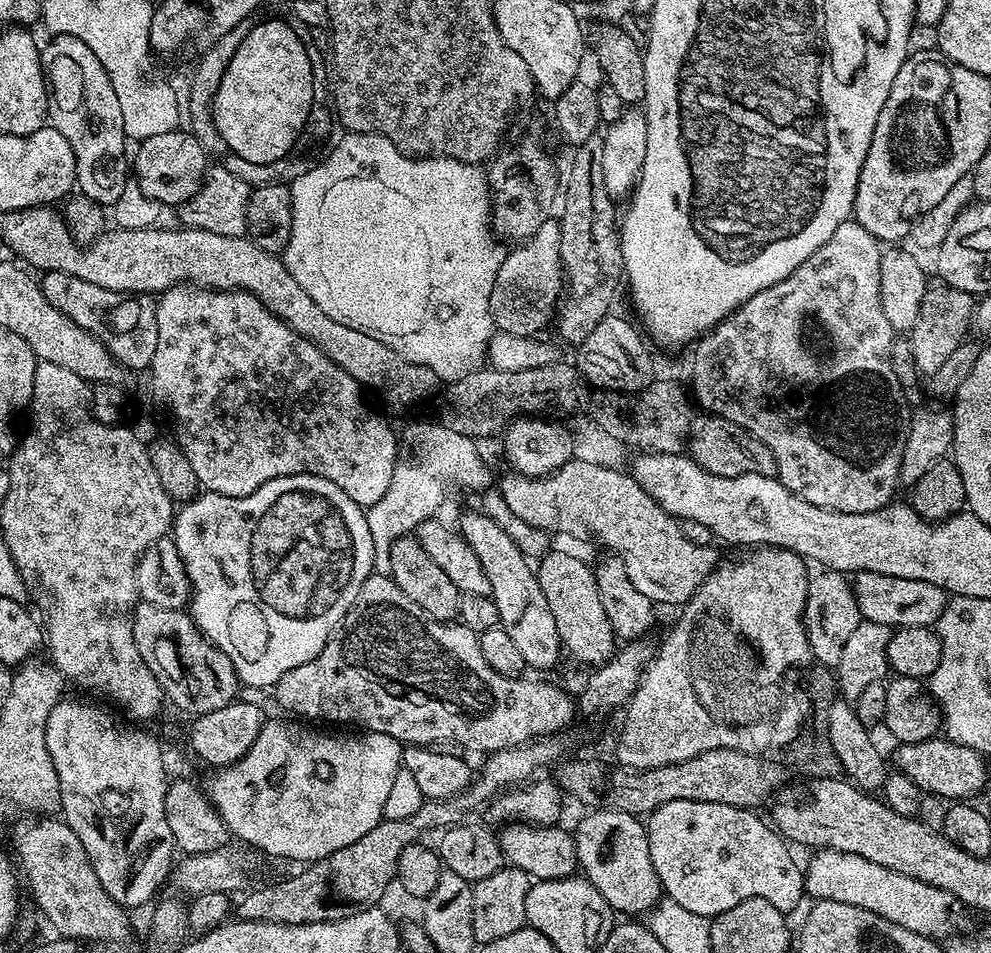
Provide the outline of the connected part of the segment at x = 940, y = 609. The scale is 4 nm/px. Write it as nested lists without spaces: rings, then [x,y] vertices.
[[[858,572],[851,577],[852,589],[863,619],[897,628],[932,628],[942,618],[950,599],[949,593],[934,582],[918,578],[894,578],[890,574]]]

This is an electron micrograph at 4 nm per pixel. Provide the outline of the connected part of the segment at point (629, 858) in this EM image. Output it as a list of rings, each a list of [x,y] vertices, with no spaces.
[[[609,808],[592,810],[574,828],[576,863],[585,880],[591,882],[617,913],[645,911],[662,896],[660,879],[654,870],[648,845],[648,829],[637,817]]]

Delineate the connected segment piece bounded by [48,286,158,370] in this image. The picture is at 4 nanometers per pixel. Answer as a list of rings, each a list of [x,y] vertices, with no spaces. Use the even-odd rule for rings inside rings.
[[[91,286],[85,292],[88,292],[85,296],[55,296],[52,294],[48,296],[48,301],[50,306],[54,306],[54,310],[66,314],[66,318],[70,318],[70,322],[82,326],[82,330],[86,330],[98,342],[102,342],[106,346],[106,350],[110,350],[110,354],[116,359],[117,365],[124,367],[125,364],[128,368],[151,369],[154,350],[158,350],[156,300],[148,294],[102,290],[102,286]]]

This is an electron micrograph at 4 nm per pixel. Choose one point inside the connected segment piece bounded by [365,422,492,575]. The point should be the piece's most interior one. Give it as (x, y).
(443, 457)

